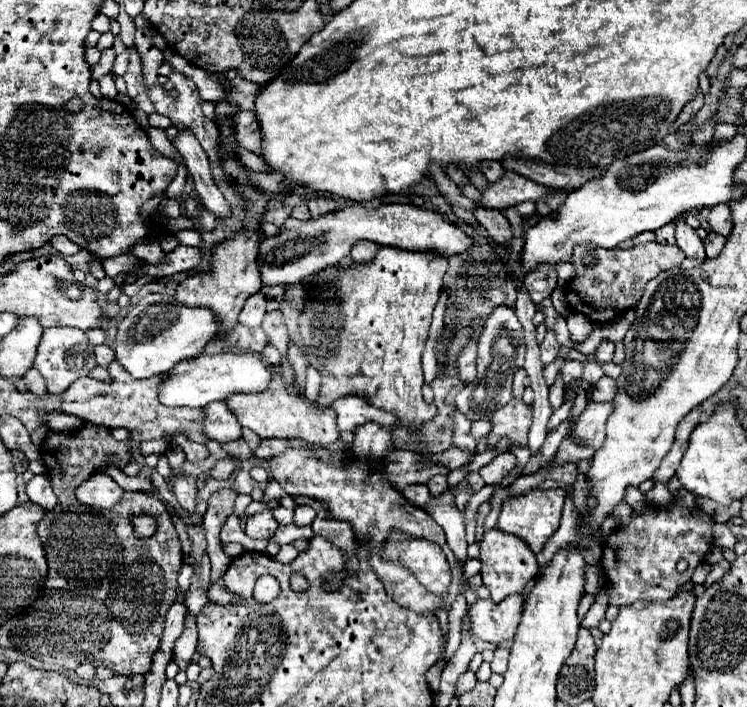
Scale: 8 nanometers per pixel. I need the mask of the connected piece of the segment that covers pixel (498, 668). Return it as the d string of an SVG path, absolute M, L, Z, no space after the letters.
M496 648L494 650L494 660L492 660L492 672L504 674L506 666L508 666L508 656L510 656L510 652L506 648Z

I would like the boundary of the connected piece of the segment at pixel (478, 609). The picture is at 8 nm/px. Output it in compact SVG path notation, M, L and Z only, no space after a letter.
M522 596L504 598L500 604L494 604L492 600L476 600L466 612L470 618L470 634L496 646L514 638L520 624L522 604Z

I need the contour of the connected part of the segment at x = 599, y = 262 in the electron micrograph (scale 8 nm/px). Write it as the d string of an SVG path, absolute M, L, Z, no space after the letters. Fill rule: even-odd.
M646 242L640 246L632 246L628 250L606 250L606 248L594 248L594 246L580 246L578 254L574 254L576 260L572 264L576 266L576 276L570 282L566 300L570 302L574 312L586 314L592 322L606 324L620 316L624 310L636 306L636 302L644 294L644 286L656 278L660 272L676 268L682 264L686 256L682 256L682 250L678 244L668 246L668 244L658 244L658 242ZM592 252L596 254L596 264L586 266L584 258L586 254Z

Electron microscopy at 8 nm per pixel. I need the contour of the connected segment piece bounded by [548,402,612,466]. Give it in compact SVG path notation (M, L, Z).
M588 402L586 410L578 416L574 428L570 434L562 440L558 452L548 462L548 466L554 464L566 464L566 462L580 462L590 460L594 452L604 444L604 424L608 420L608 414L612 412L612 404L596 404Z

